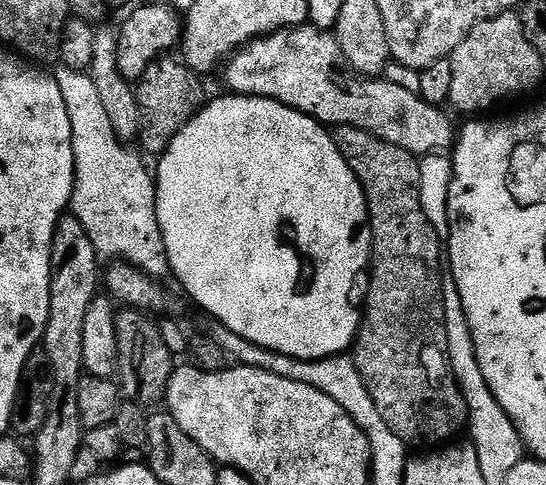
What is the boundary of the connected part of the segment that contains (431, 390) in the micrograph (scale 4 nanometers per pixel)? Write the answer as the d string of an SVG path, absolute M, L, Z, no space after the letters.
M340 125L336 129L335 139L337 147L341 149L343 158L351 166L351 170L359 178L359 182L365 191L367 206L369 207L369 219L373 226L373 255L371 257L371 273L369 284L369 301L363 304L363 319L361 322L361 331L357 333L357 342L351 349L351 359L357 363L359 374L375 402L375 410L383 414L383 422L391 426L391 430L407 446L413 444L429 444L425 446L437 446L448 436L456 434L460 428L464 429L467 424L466 406L464 396L461 393L460 386L452 372L452 362L448 356L447 330L444 322L444 290L443 290L443 243L436 234L435 226L428 220L420 202L420 166L418 157L413 156L407 150L395 146L391 142L383 142L375 138L370 132L359 130L355 126Z

